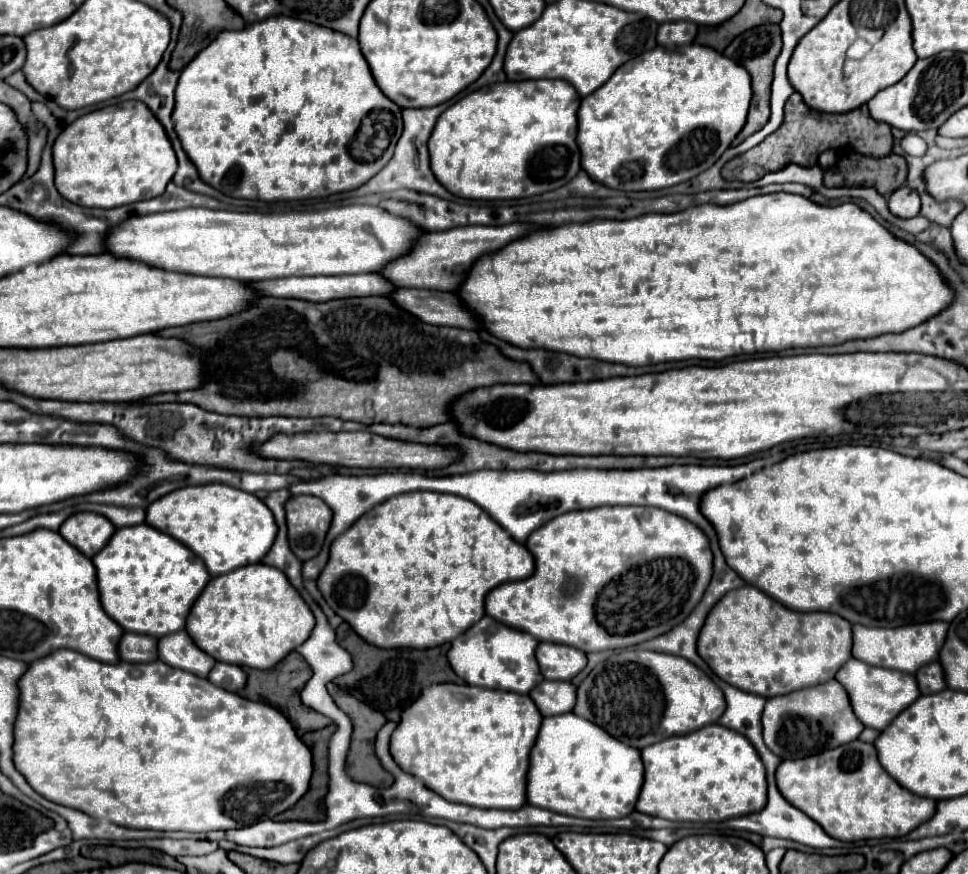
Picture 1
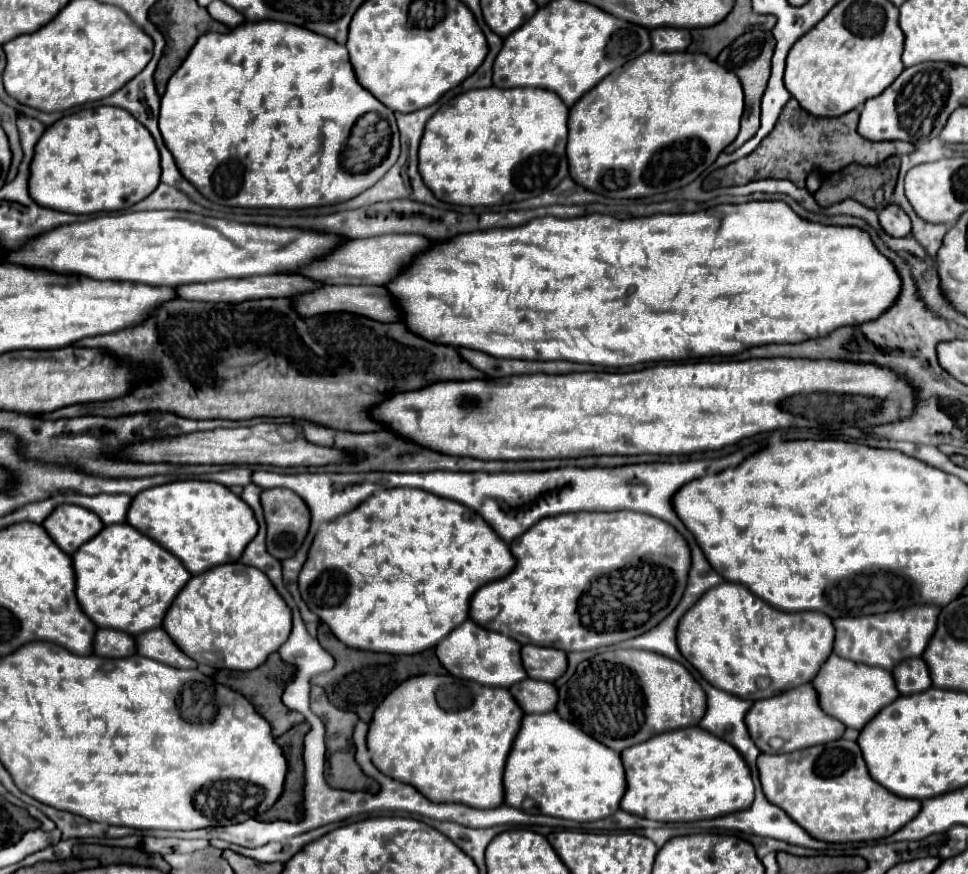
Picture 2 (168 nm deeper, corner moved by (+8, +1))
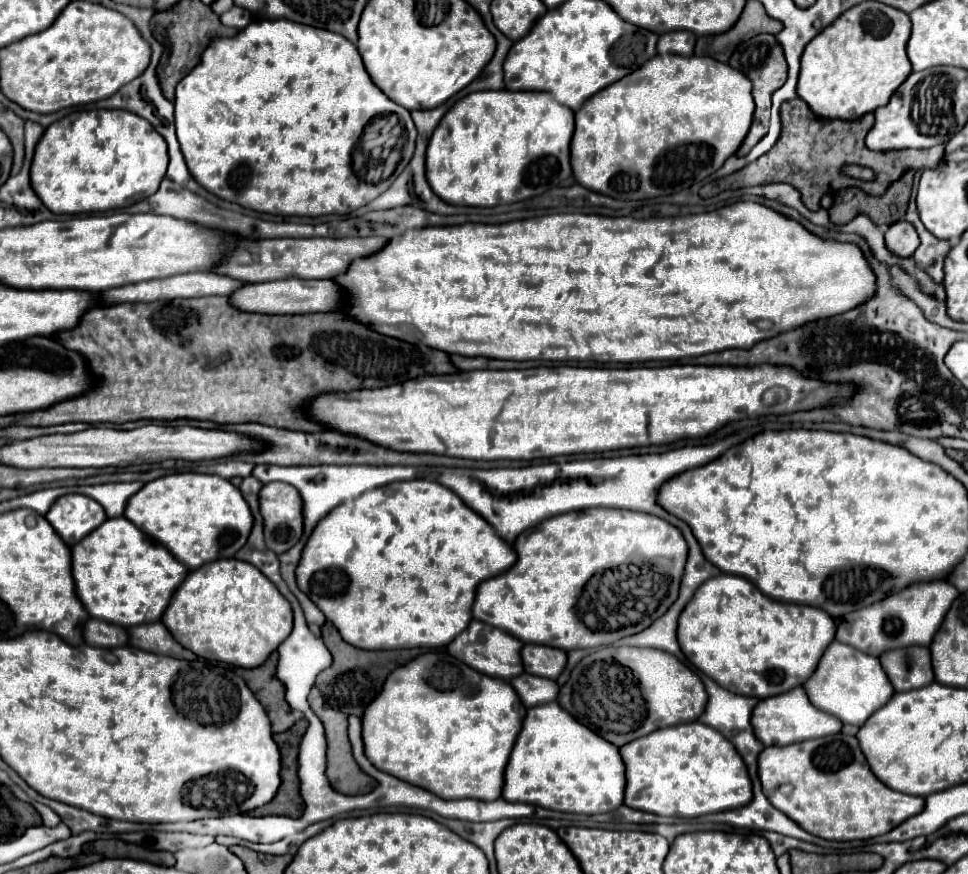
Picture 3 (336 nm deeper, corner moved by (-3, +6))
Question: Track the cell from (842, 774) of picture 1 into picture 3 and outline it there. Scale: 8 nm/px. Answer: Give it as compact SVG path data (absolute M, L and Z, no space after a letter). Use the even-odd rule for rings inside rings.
M843 733L809 739L785 747L765 747L759 755L759 775L767 799L811 835L829 841L871 839L889 833L925 807L925 799L889 789L879 781L857 737Z

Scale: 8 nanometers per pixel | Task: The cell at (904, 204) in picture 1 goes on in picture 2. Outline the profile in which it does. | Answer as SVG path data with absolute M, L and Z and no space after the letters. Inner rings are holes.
M894 204L886 206L878 214L878 218L880 218L880 226L886 234L890 234L894 238L904 238L910 234L910 218L898 206L894 206Z

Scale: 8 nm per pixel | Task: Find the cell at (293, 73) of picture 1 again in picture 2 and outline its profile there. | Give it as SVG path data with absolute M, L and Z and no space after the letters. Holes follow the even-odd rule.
M244 22L236 26L230 34L204 34L198 38L182 66L168 80L166 92L162 96L160 108L160 132L170 148L178 170L202 196L222 206L240 206L240 208L284 208L284 210L300 210L300 208L316 208L316 206L332 206L338 202L346 202L364 190L368 190L374 182L378 182L398 160L400 156L400 132L396 126L394 112L374 100L374 96L362 88L354 76L352 64L348 60L346 46L314 34L310 30L290 26L284 22Z

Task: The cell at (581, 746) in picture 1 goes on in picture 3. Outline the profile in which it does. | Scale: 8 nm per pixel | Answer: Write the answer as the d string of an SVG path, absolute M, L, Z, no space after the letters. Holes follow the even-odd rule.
M555 701L527 709L523 729L515 741L509 763L505 767L505 785L503 785L505 799L533 803L533 805L553 809L553 811L593 815L593 813L615 811L623 803L625 783L627 783L625 763L619 753L619 747L613 747L613 743L605 743L605 739L601 739L599 735L593 735L593 731L577 723Z

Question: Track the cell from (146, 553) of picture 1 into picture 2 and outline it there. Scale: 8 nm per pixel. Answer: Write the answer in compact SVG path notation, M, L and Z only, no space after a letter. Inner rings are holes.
M130 524L104 526L102 532L94 536L94 540L88 540L86 544L82 544L82 548L78 548L78 552L72 556L72 566L76 572L76 598L80 602L80 608L96 624L96 628L114 628L130 632L132 636L160 628L172 600L190 580L190 572L182 568L182 562L174 554L166 552L160 544L134 530Z

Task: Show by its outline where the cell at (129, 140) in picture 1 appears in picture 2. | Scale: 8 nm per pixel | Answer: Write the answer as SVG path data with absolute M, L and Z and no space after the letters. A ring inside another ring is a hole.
M116 106L88 108L88 110L68 114L68 116L60 118L58 122L54 122L52 126L46 128L46 132L42 134L42 138L38 140L36 150L34 150L34 160L30 164L30 180L28 180L28 184L30 184L30 196L34 196L34 200L38 200L44 208L58 208L60 212L70 212L70 214L92 214L92 212L124 210L124 208L134 206L138 200L144 200L160 184L160 154L158 154L158 148L156 148L154 138L150 136L150 132L134 116L130 116L130 112L126 112L124 108L116 108Z

